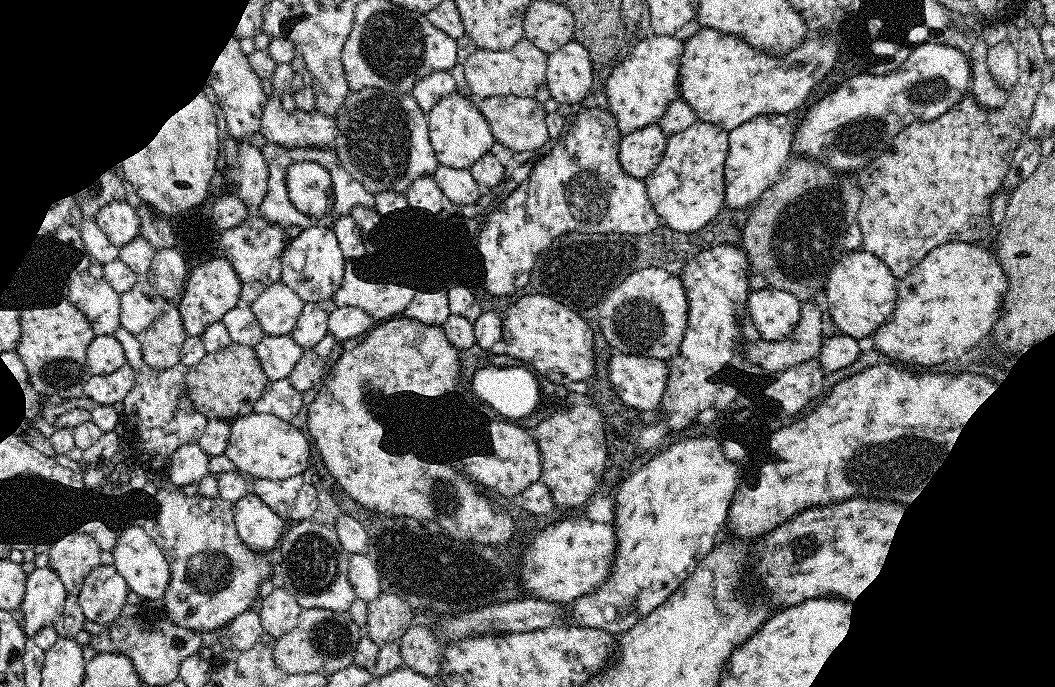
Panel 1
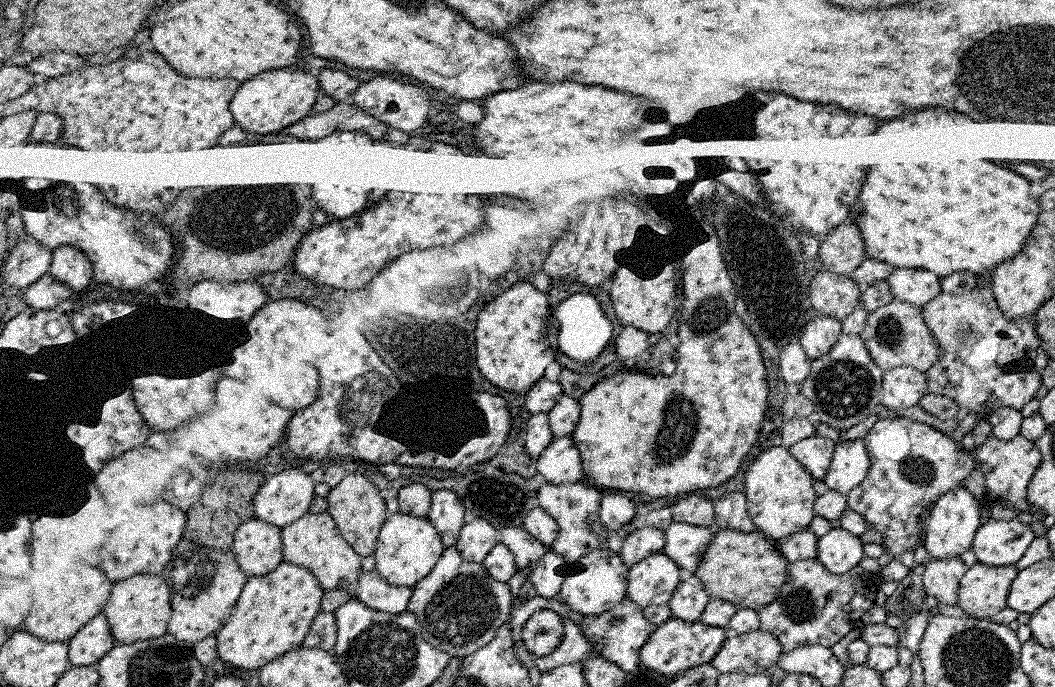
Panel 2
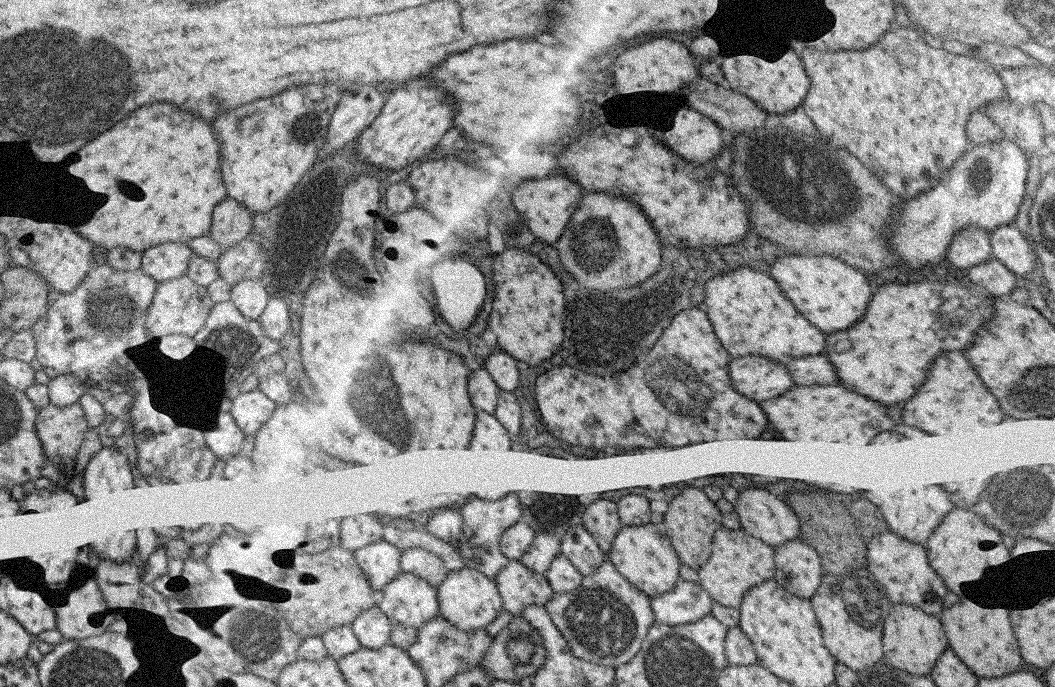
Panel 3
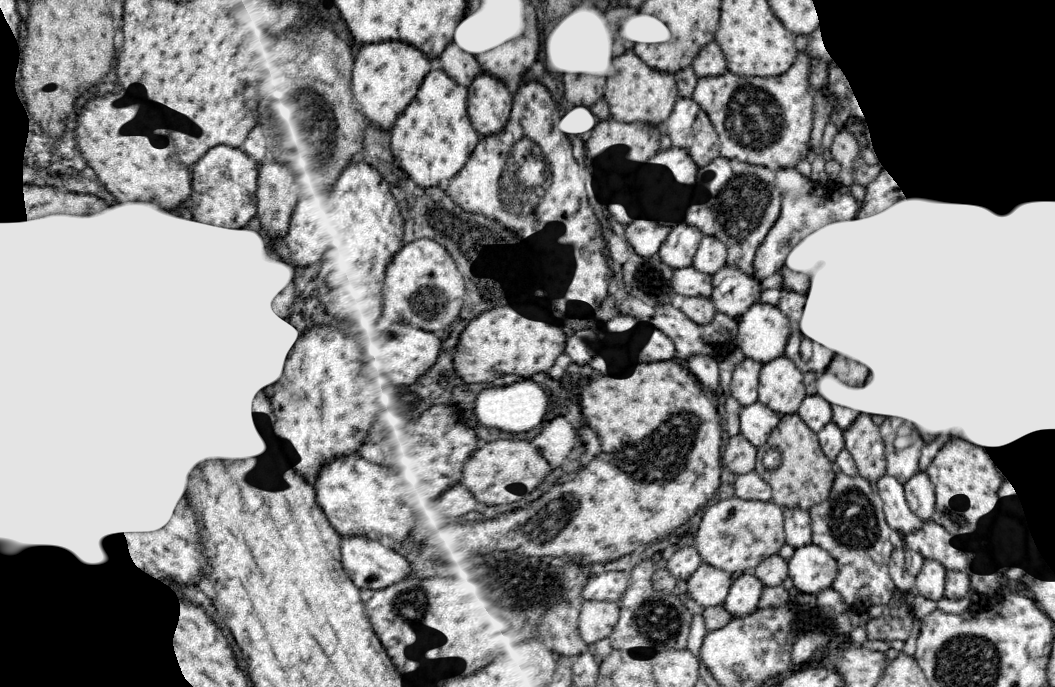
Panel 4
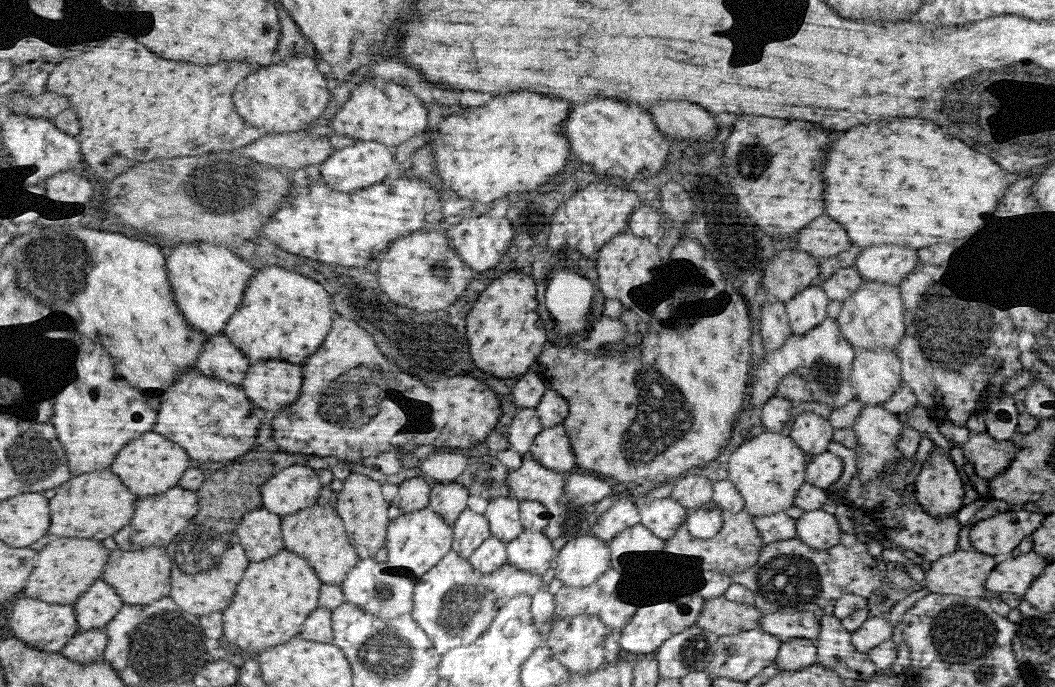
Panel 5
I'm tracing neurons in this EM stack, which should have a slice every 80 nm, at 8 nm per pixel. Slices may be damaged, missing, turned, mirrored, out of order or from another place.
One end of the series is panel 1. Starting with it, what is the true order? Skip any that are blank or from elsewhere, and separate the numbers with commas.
1, 2, 3, 4, 5

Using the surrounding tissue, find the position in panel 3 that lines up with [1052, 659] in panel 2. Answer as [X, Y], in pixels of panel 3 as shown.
[5, 680]

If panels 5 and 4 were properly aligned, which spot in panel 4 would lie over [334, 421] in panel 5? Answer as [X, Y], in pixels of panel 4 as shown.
[537, 148]

